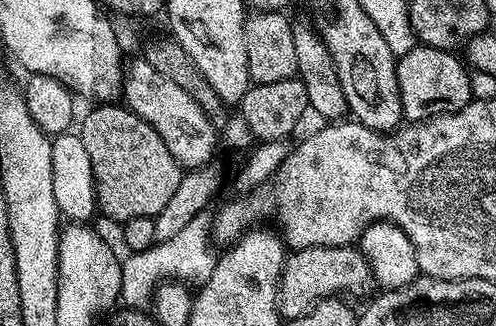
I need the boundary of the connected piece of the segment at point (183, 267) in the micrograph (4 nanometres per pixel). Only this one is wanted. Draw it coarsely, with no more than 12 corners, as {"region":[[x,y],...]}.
{"region":[[212,219],[127,254],[121,302],[144,305],[163,281],[212,277]]}

